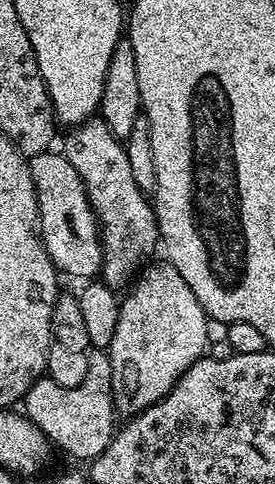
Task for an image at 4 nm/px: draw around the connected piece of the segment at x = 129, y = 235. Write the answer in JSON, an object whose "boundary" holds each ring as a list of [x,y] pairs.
{"boundary":[[[96,116],[82,126],[74,127],[68,134],[71,135],[61,146],[62,153],[67,155],[69,164],[77,168],[77,176],[81,176],[99,223],[103,244],[101,280],[112,288],[126,287],[148,265],[147,257],[154,252],[155,246],[157,250],[161,242],[152,199],[137,188],[129,168],[127,147],[113,136],[113,132],[109,132],[102,118]]]}

